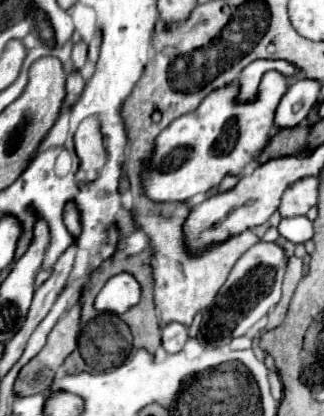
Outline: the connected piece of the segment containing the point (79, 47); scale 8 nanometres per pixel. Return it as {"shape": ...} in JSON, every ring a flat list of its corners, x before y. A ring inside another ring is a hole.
{"shape":[[83,41,73,45,73,53,71,53,71,61,73,61,73,71,81,71,85,61,87,61,87,45]]}

